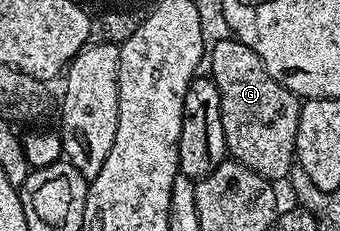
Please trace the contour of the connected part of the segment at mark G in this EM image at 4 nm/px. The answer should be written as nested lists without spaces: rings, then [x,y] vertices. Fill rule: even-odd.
[[[235,38],[212,45],[207,56],[207,68],[208,64],[221,99],[228,155],[264,180],[278,182],[284,176],[286,179],[295,167],[297,119],[302,101],[267,74],[267,66],[263,66],[255,50],[243,46],[243,42]]]

